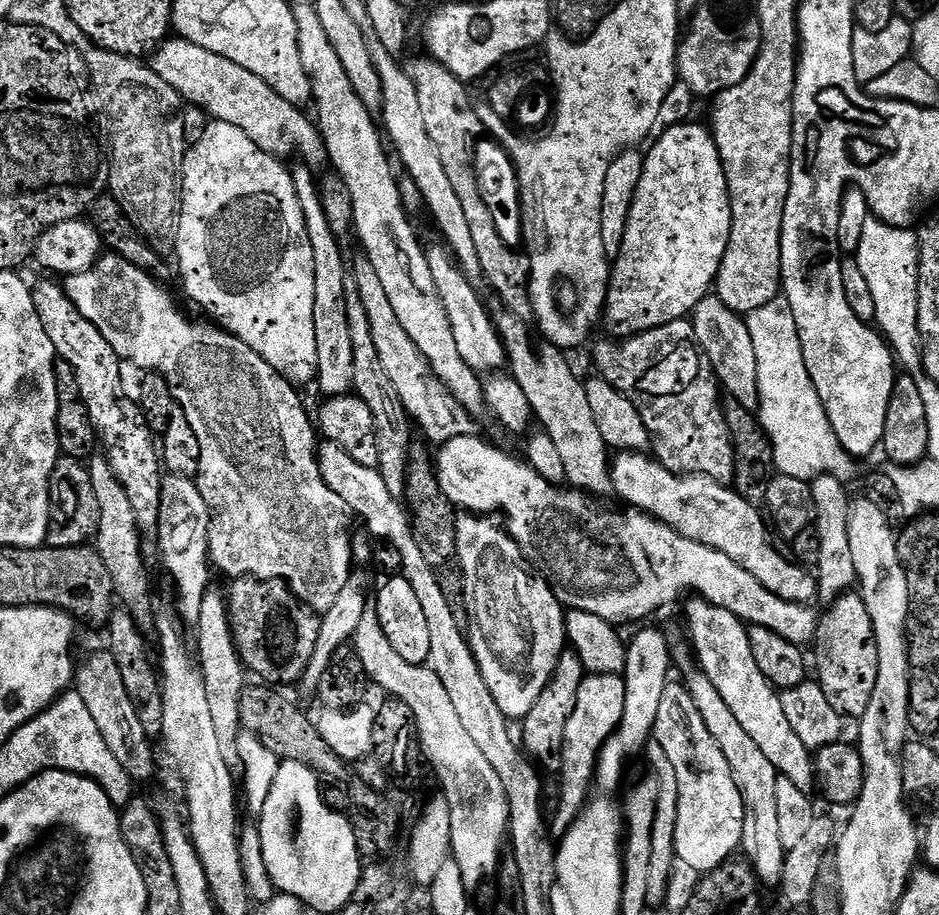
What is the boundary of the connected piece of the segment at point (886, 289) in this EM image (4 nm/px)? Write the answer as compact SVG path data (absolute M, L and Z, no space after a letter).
M870 218L862 230L861 244L854 259L862 270L862 278L866 278L866 283L870 286L870 294L874 294L875 327L886 337L897 361L903 367L905 364L909 373L919 373L922 368L922 353L916 301L916 277L920 263L917 233Z

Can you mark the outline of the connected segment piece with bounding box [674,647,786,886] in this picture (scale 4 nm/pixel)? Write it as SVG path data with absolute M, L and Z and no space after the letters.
M687 647L684 648L675 649L675 667L680 667L680 672L684 675L681 676L682 682L690 690L690 698L694 698L694 706L698 706L702 722L706 722L706 730L710 730L714 742L718 742L718 750L722 750L722 755L726 757L730 774L734 774L734 782L738 782L738 790L742 794L744 825L740 848L752 869L756 871L761 885L779 885L784 879L786 849L782 846L782 837L778 831L778 802L774 799L778 775L776 768L770 758L766 758L766 754L762 754L762 750L755 745L754 738L750 738L750 734L746 734L746 730L739 725L730 706L722 702L722 694L714 690L714 682L710 682L710 678L706 678L703 670L694 663L693 653Z

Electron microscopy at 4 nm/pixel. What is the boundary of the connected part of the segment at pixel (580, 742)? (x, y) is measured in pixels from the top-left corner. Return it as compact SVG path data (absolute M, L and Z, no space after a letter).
M620 674L585 675L582 686L578 686L578 698L574 702L574 714L566 722L564 750L560 754L560 805L556 817L551 817L550 832L553 837L563 837L577 816L589 803L588 791L593 791L596 779L596 761L602 746L616 733L622 722L622 710L626 710L626 686Z

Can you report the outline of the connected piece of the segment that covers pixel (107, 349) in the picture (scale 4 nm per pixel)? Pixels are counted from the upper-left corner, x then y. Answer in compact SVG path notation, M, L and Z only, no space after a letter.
M46 279L50 280L44 280L32 288L34 310L38 318L42 318L42 330L46 330L57 357L70 362L78 378L78 390L82 390L97 441L102 445L103 455L107 456L114 474L118 474L118 482L122 482L126 495L130 497L130 506L134 506L141 533L155 533L160 523L162 460L158 455L154 433L148 428L139 403L126 398L122 390L122 361L118 354L114 354L114 346L102 338L94 322L82 318L74 302L70 302L63 283L55 284L55 279Z

